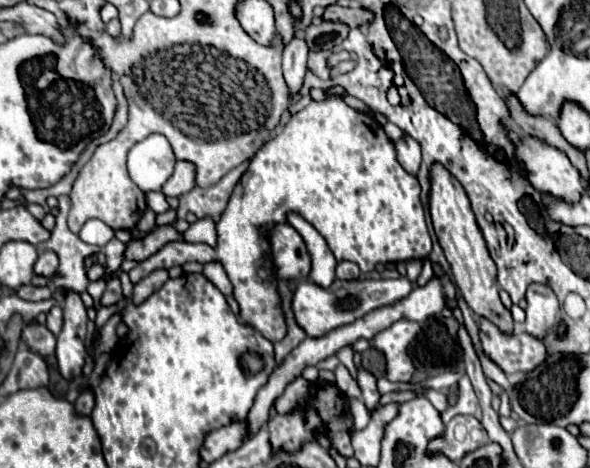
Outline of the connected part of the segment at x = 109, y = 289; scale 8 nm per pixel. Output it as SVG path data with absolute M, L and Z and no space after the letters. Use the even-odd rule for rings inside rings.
M110 279L108 285L106 285L106 291L104 291L104 295L102 295L102 305L112 305L112 303L116 303L118 299L122 299L120 281L118 281L118 279Z

